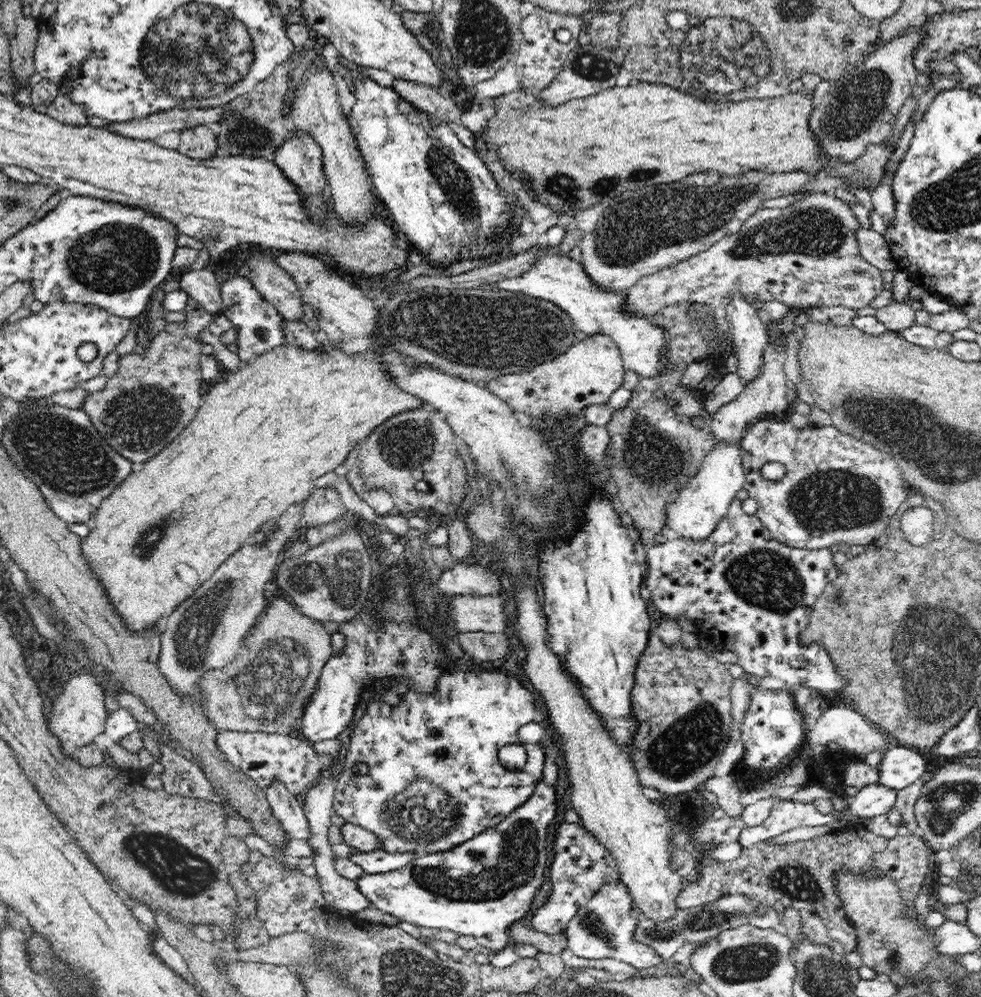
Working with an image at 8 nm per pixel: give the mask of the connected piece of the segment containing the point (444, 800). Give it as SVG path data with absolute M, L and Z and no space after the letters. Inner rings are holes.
M448 670L448 671L447 671L447 672L446 672L446 674L444 674L444 675L445 675L445 676L444 676L444 677L443 677L443 680L442 680L442 681L441 681L441 688L440 688L440 691L439 691L439 692L438 692L438 693L435 693L435 694L428 694L428 695L416 695L416 694L415 694L415 693L408 693L408 694L407 694L407 698L406 698L406 699L404 699L404 700L401 700L401 701L400 701L400 702L399 702L399 704L398 704L398 705L397 705L397 706L394 706L394 707L392 707L392 706L388 706L388 705L387 705L387 704L386 704L386 703L385 703L385 702L384 702L384 701L382 701L382 700L380 700L380 698L379 698L379 696L378 696L378 695L375 695L375 696L374 696L374 701L373 701L373 702L370 702L370 704L368 704L368 706L367 706L367 708L366 708L366 714L364 714L364 716L362 716L362 718L361 718L361 720L360 720L360 721L359 721L359 723L358 723L358 725L357 725L357 726L356 726L356 727L355 727L355 728L354 728L354 730L352 730L352 736L351 736L351 738L350 738L350 742L349 742L349 743L348 743L348 744L347 744L347 745L346 745L346 746L345 746L345 751L344 751L344 752L343 752L343 756L344 756L344 760L343 760L343 764L344 764L344 772L342 772L342 774L340 774L340 775L339 775L339 777L338 777L338 778L337 778L337 780L336 780L336 784L335 784L335 796L334 796L334 798L335 798L335 799L334 799L334 802L333 802L333 803L334 803L334 808L335 808L335 809L336 809L336 814L338 814L338 815L340 815L340 816L342 816L342 818L344 818L344 819L345 819L345 820L346 820L346 823L351 823L351 824L354 824L354 825L357 825L357 826L360 826L360 827L362 827L362 828L366 828L366 829L367 829L367 830L370 830L370 831L371 831L371 832L374 832L374 833L375 833L375 834L380 834L380 835L381 835L381 836L384 836L384 839L386 839L386 850L388 850L388 852L396 852L396 851L398 851L398 852L417 852L417 854L418 854L418 855L419 855L419 856L424 856L424 854L428 854L428 852L432 852L432 853L437 853L437 852L438 852L438 851L443 851L443 850L446 850L446 849L451 849L451 848L452 848L452 847L455 847L455 846L460 846L460 844L462 844L462 843L463 843L463 842L466 842L466 841L468 841L468 840L472 840L472 838L476 838L476 836L480 836L480 835L482 835L482 834L485 834L485 833L486 833L486 832L487 832L487 831L488 831L488 830L493 830L493 829L496 829L496 828L497 828L497 827L498 827L498 826L499 826L499 825L502 825L502 824L503 824L503 823L504 823L504 822L505 822L505 820L506 820L506 818L508 818L508 816L510 816L510 814L512 814L512 813L513 813L513 812L514 812L514 811L515 811L515 810L516 810L516 808L520 808L520 806L522 806L522 805L523 805L523 804L526 804L526 802L528 802L528 800L530 800L530 798L532 798L532 794L534 794L534 792L536 792L536 788L538 788L538 786L540 786L540 784L543 784L543 783L544 783L544 770L546 770L546 764L548 764L548 754L550 754L550 752L548 752L548 746L546 746L546 740L548 740L548 738L550 738L550 727L552 727L552 726L551 726L551 723L550 723L550 722L549 722L549 720L548 720L548 717L546 717L546 714L544 714L544 710L542 710L542 706L540 706L540 704L538 704L538 698L536 698L536 694L534 694L534 692L532 692L532 690L530 690L530 688L526 688L526 686L524 686L524 684L522 684L522 682L519 682L519 681L518 681L518 680L516 680L516 678L512 678L512 676L507 676L507 675L506 675L506 674L503 674L503 673L499 673L499 672L491 672L491 671L488 671L488 672L487 672L487 671L482 671L482 670L478 670L478 671L477 671L477 670L475 670L475 671L471 671L471 672L464 672L464 671L455 671L455 672L451 672L451 671L449 671L449 670ZM528 722L536 722L536 724L540 724L540 725L541 725L541 726L542 726L542 727L544 727L544 728L545 728L545 730L548 730L548 738L542 738L542 739L540 739L540 740L539 740L539 741L538 741L538 742L536 742L536 743L526 743L526 742L522 742L522 741L520 741L520 737L519 737L519 736L518 736L518 730L520 730L520 727L521 727L521 726L524 726L524 724L528 724ZM508 744L517 744L517 745L518 745L518 746L522 746L522 748L524 748L524 750L526 750L526 752L527 752L527 755L528 755L528 758L527 758L527 759L526 759L526 764L524 764L524 766L521 766L521 767L520 767L520 768L518 768L518 770L510 770L510 769L508 769L508 768L506 768L506 767L504 767L504 765L502 765L502 762L500 762L500 759L499 759L499 758L498 758L498 756L497 756L497 752L498 752L498 749L499 749L499 748L502 748L502 746L508 746ZM356 760L360 760L360 761L361 761L361 762L365 762L365 763L366 763L366 764L367 764L367 765L368 765L368 768L369 768L369 770L368 770L368 774L366 774L366 775L365 775L365 776L357 776L357 775L354 775L354 776L353 776L353 773L352 773L352 771L350 771L350 767L351 767L351 766L352 766L352 765L353 765L353 763L354 763L354 761L356 761Z

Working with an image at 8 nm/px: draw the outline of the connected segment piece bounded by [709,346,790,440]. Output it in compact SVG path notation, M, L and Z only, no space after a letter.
M770 346L766 348L766 372L760 380L750 384L748 388L733 401L721 406L717 412L711 416L710 430L719 440L730 440L740 435L742 430L746 429L749 422L754 417L759 417L764 412L782 412L790 408L787 401L787 377L783 370L784 363L787 359L786 352L772 352Z

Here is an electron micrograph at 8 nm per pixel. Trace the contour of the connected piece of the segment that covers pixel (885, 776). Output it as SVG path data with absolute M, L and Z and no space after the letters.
M896 746L882 758L879 767L882 784L892 790L904 790L916 784L935 762L925 751L910 746Z

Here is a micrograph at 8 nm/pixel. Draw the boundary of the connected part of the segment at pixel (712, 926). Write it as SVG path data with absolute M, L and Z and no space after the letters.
M730 896L714 906L696 906L694 908L685 908L678 912L678 916L666 924L654 924L647 920L641 920L638 928L638 939L654 945L656 951L663 961L671 963L676 956L676 952L685 942L702 942L708 938L717 937L722 931L734 927L754 926L761 929L773 928L782 929L782 918L779 918L775 912L767 908L755 908L753 902L745 900L743 896Z

